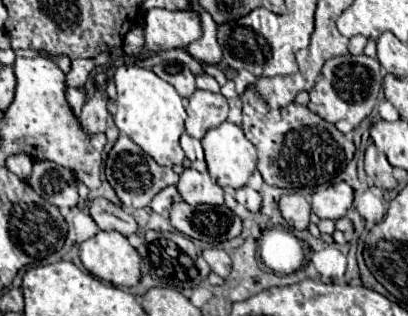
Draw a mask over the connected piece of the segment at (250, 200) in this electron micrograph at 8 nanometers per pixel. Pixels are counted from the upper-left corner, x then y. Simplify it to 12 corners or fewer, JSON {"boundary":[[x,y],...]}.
{"boundary":[[250,187],[236,189],[236,201],[250,211],[262,203],[258,191]]}

